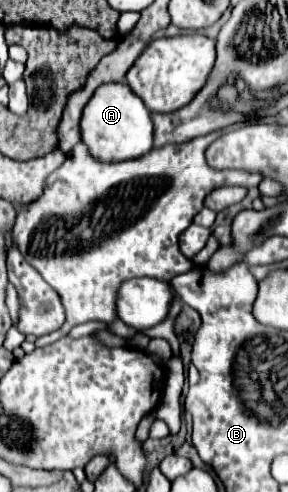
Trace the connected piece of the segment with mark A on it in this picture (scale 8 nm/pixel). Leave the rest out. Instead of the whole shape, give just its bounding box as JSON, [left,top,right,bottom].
[82,83,152,163]

